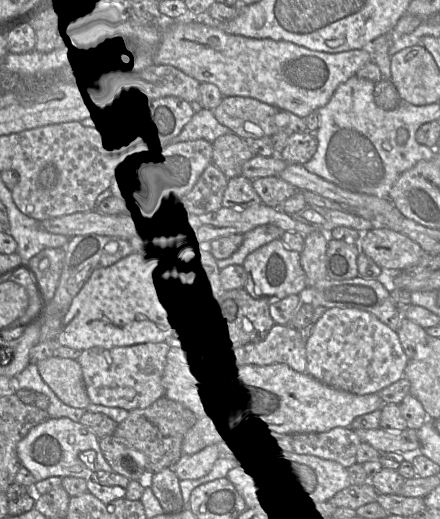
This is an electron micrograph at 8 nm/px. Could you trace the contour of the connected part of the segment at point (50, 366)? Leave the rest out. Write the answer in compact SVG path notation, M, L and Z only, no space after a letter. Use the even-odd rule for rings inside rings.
M52 356L38 362L37 367L42 379L62 402L74 408L87 409L91 401L77 360Z

